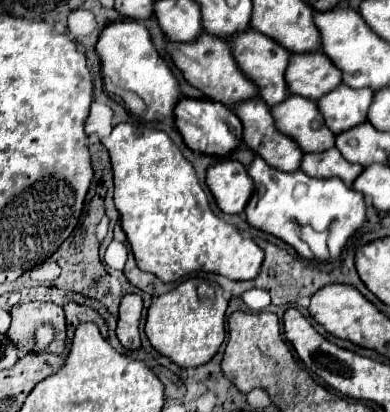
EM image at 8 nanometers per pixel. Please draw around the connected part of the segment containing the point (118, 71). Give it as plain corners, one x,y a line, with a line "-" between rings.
137,21
111,23
103,29
97,41
97,55
101,59
101,75
105,93
113,99
121,99
115,89
133,91
147,103
147,121
157,121
161,117
175,117
175,107
183,99
181,85
167,61
157,53
147,29

